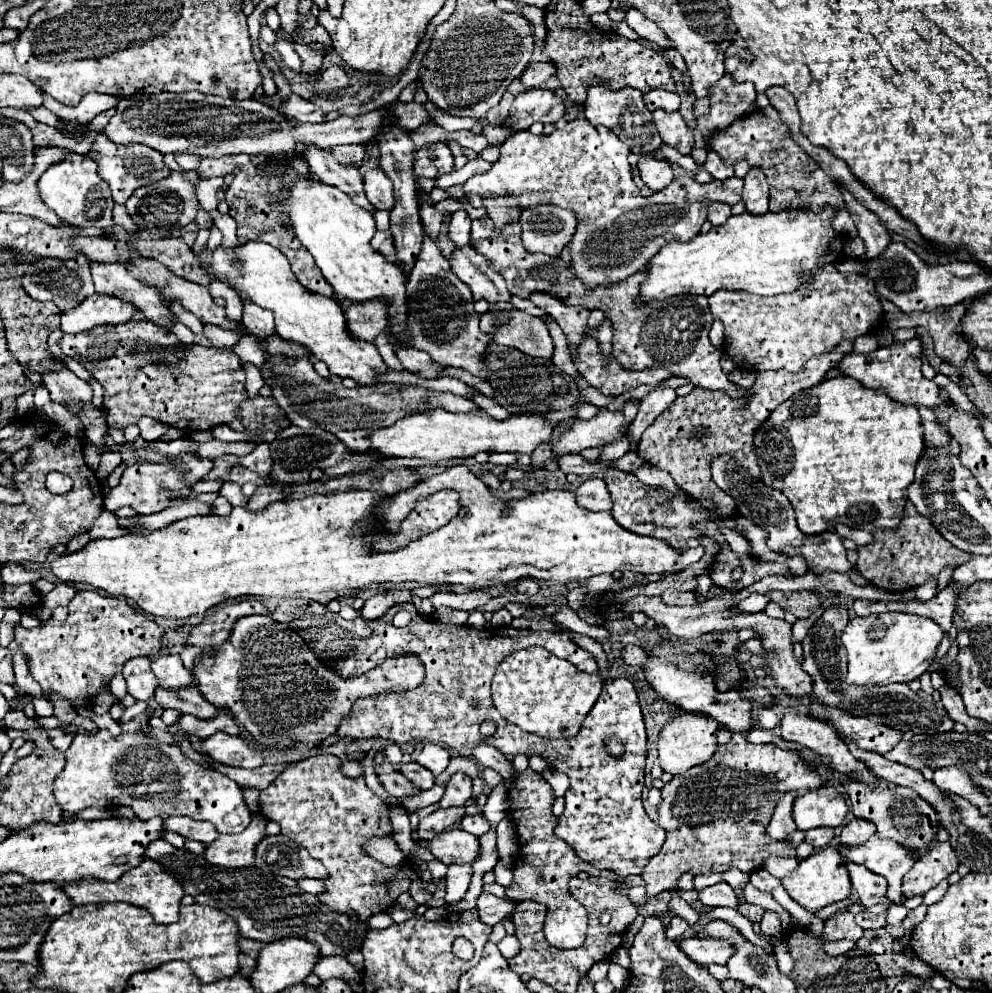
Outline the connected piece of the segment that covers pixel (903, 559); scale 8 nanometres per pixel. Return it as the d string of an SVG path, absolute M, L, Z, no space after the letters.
M908 501L904 507L904 517L898 527L874 531L874 541L858 547L858 561L856 569L876 587L886 591L906 591L918 585L924 585L930 579L938 579L940 571L948 565L960 567L962 563L970 561L974 555L954 547L946 541L934 525L922 517L916 507Z

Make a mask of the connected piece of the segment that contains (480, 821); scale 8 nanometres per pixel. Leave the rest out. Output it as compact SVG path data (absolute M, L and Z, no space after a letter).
M466 815L460 825L464 831L468 831L476 837L482 837L484 833L490 831L490 823L484 819L484 815Z

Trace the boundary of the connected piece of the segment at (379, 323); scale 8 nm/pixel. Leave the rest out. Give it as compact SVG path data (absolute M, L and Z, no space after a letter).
M370 299L362 303L352 303L346 309L346 321L350 331L358 335L358 339L374 341L374 337L388 327L388 309L390 303L386 299Z

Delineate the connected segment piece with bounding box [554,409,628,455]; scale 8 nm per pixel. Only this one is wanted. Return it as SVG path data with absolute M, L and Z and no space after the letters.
M602 409L596 417L588 421L578 419L578 423L574 423L574 427L554 443L554 453L556 455L580 453L586 447L612 443L624 437L626 429L628 429L628 423L624 421L622 413L612 413L608 409Z

